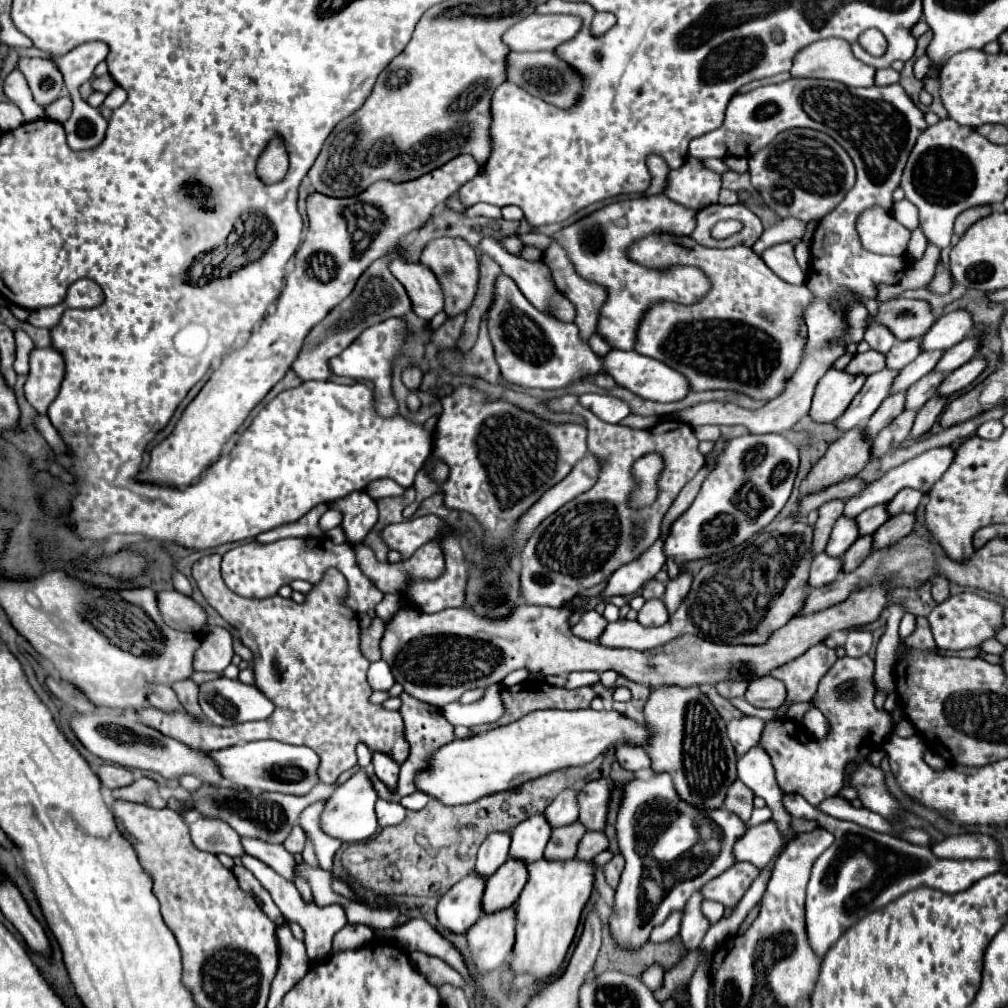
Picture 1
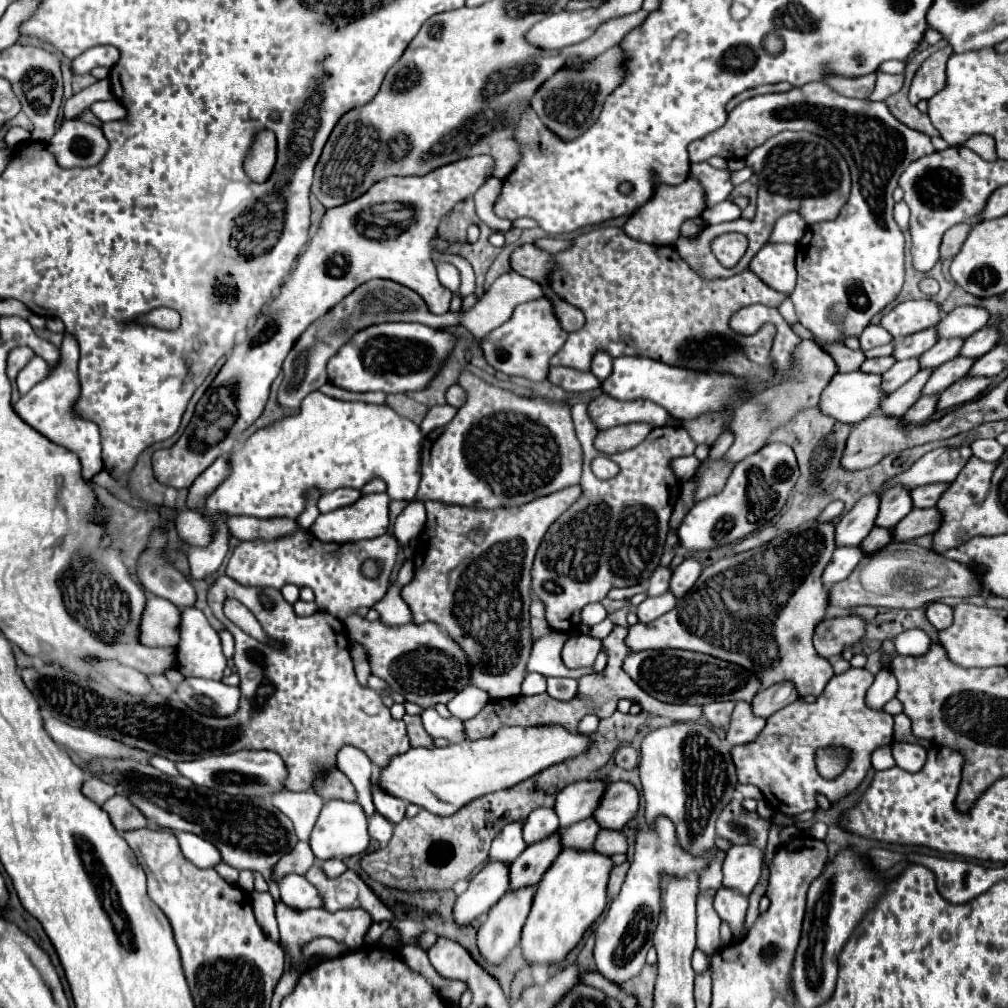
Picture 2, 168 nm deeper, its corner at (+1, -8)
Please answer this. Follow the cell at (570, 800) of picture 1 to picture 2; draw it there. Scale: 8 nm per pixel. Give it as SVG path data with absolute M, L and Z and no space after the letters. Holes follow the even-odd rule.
M579 781L559 791L555 801L555 813L559 817L561 827L575 825L591 817L595 807L599 805L603 791L605 791L603 781Z

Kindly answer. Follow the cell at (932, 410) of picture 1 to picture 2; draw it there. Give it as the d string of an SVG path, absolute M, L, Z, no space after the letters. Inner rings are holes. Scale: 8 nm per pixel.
M961 377L957 383L947 387L939 395L937 411L959 407L959 405L963 405L967 401L973 401L989 383L991 383L991 379L987 379L987 377Z

